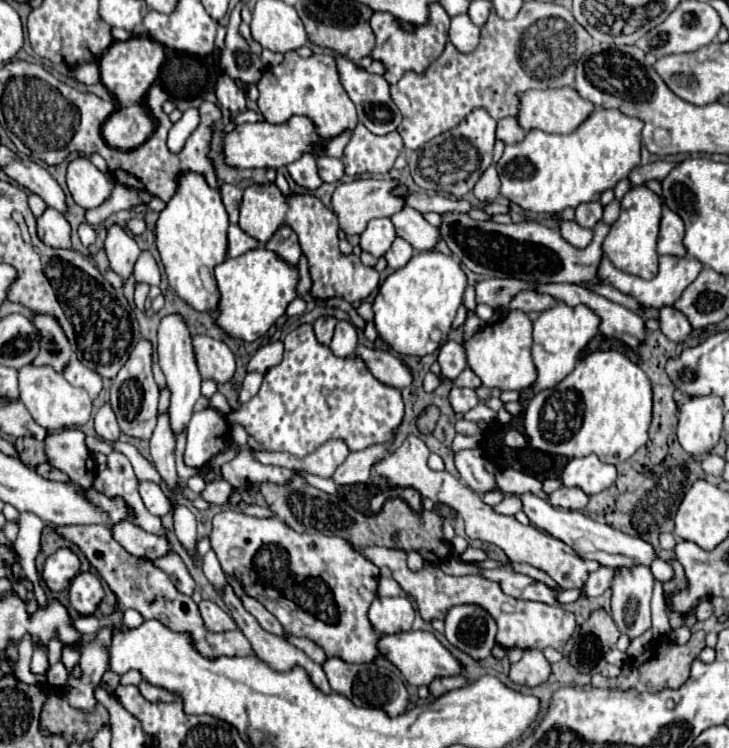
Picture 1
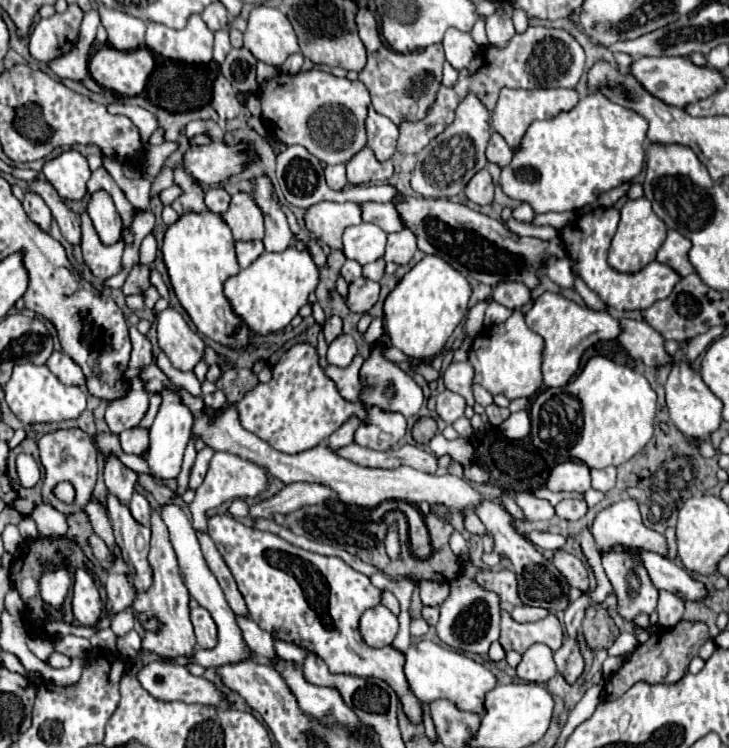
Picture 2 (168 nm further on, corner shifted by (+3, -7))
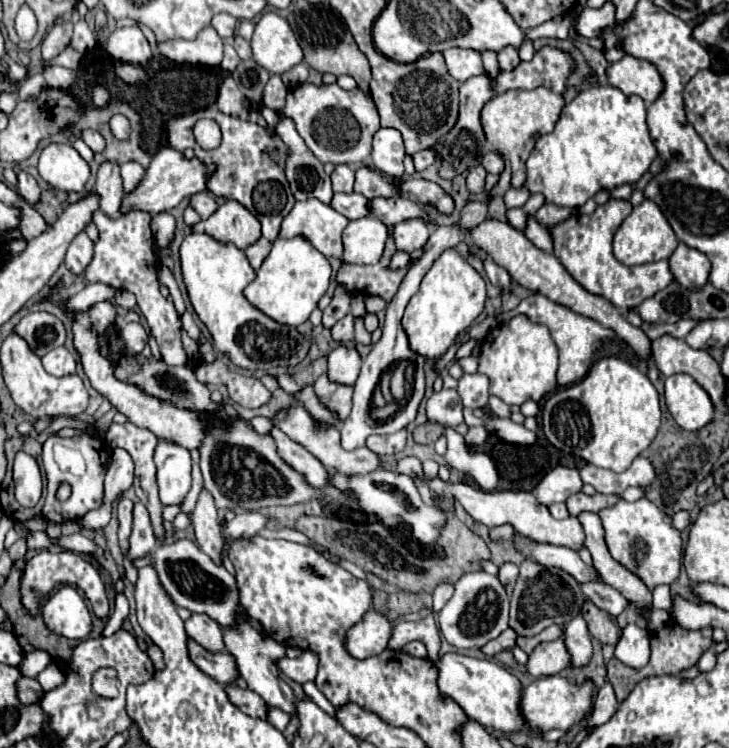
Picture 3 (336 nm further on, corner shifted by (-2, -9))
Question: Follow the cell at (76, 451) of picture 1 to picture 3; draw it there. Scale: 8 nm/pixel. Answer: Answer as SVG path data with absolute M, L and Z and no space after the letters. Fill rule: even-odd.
M57 434L49 436L43 444L43 468L49 486L43 504L43 518L51 522L65 522L83 518L83 514L97 510L103 504L103 478L107 472L105 458L107 458L105 444L95 436L73 436L73 438L61 438ZM61 484L69 484L73 490L73 494L65 502L59 502L55 498L55 492Z

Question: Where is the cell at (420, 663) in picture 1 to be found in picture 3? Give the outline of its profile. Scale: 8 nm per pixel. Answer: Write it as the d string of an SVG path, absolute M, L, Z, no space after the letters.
M455 652L439 656L433 664L439 672L437 686L441 698L451 698L455 704L459 704L461 710L467 714L467 718L483 724L487 730L503 730L503 732L525 730L525 720L519 714L521 684L511 672L507 672L495 662L461 656Z

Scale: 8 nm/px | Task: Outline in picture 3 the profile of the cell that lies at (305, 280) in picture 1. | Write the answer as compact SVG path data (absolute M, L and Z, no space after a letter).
M323 374L315 380L317 396L323 400L325 406L331 406L331 410L335 410L341 420L345 420L347 414L351 412L351 390L353 390L353 386L343 386L343 384L331 382L327 378L327 374Z

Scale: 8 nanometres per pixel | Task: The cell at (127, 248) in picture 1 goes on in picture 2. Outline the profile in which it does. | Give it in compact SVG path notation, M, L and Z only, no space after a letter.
M98 190L90 194L88 214L94 222L94 228L104 244L114 244L122 234L122 218L116 212L116 206L106 190Z

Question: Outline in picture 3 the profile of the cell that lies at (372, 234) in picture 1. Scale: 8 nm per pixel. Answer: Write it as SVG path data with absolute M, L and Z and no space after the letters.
M367 216L361 220L349 222L343 230L343 260L351 264L375 264L383 258L383 246L389 238L389 230L379 218Z

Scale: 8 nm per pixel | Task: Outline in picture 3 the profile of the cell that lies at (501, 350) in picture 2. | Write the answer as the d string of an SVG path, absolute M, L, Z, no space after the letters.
M517 314L507 324L495 326L481 344L479 372L487 374L489 392L505 404L523 404L525 400L539 402L557 388L557 346L545 326L533 324L525 314Z

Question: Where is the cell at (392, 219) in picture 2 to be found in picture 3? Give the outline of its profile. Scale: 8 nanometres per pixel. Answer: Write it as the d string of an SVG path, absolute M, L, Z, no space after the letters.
M335 194L331 206L347 216L349 220L359 220L363 216L371 216L371 200L363 198L363 194Z

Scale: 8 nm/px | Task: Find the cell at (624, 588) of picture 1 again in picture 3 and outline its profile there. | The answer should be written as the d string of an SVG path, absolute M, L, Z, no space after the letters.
M647 498L637 502L619 500L615 506L601 510L601 522L605 528L605 542L611 556L627 566L643 584L653 590L659 584L671 584L679 576L683 540L681 532L671 526L671 518L661 514L661 510Z

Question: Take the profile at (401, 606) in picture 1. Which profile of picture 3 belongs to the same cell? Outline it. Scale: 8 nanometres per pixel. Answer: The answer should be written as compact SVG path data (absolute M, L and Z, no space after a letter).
M367 612L359 624L355 624L345 638L345 648L351 656L363 660L381 654L391 638L393 624L379 612Z

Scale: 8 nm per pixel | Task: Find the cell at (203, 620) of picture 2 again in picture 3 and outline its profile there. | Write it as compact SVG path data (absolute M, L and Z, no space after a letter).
M193 614L185 622L185 632L209 652L223 652L225 648L219 624L213 618L207 618L207 614Z

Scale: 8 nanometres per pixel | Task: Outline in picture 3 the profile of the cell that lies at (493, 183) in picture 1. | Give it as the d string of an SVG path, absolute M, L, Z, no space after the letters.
M475 166L471 168L469 176L467 176L467 188L473 192L473 194L485 194L485 176L487 172L483 170L483 166Z

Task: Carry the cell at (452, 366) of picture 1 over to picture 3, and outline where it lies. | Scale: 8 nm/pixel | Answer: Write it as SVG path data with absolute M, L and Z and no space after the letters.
M463 374L459 378L457 392L467 408L485 408L489 398L489 380L485 374Z

